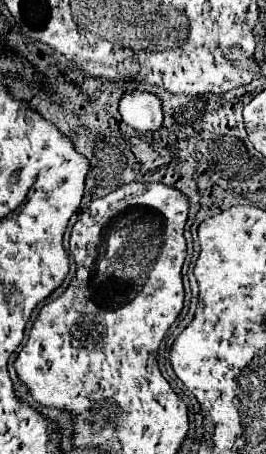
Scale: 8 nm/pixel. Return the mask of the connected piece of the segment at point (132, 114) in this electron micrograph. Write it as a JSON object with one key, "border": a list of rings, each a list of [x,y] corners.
{"border":[[[128,92],[120,98],[118,110],[122,120],[140,132],[158,130],[162,124],[162,102],[150,92]]]}

